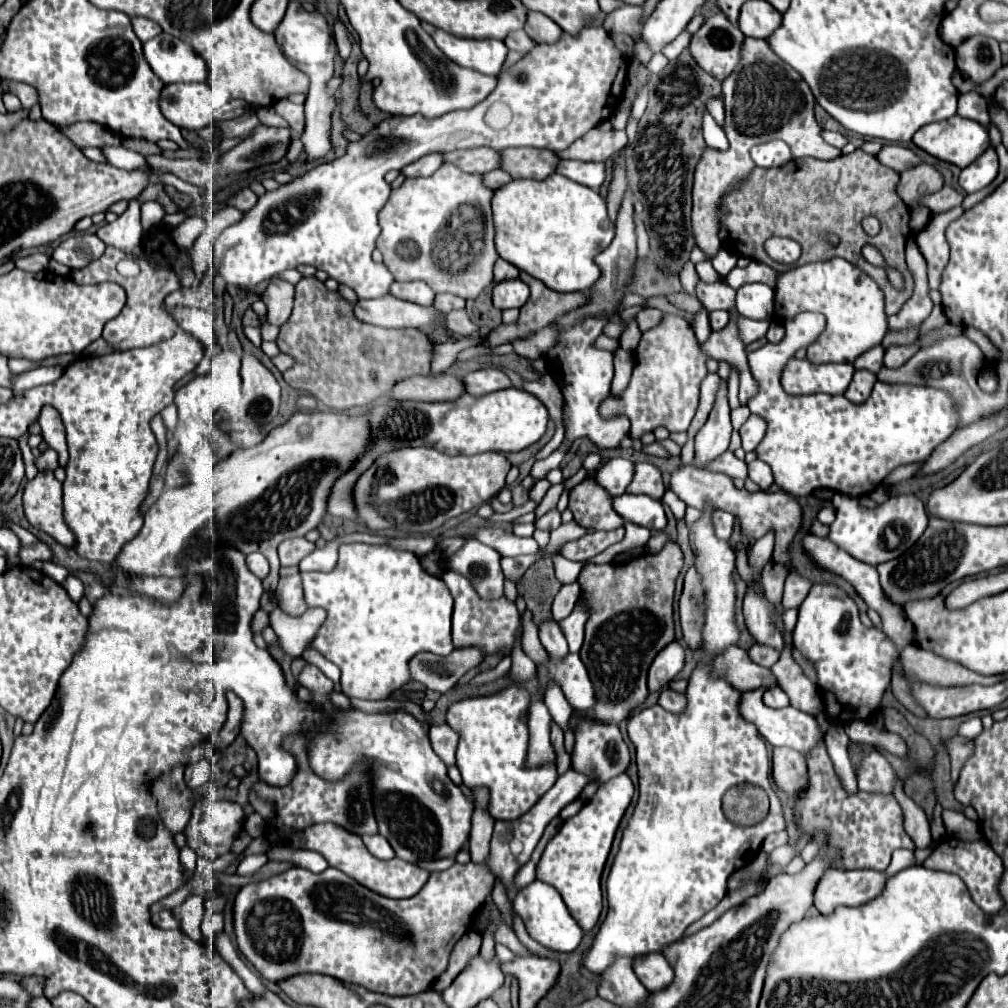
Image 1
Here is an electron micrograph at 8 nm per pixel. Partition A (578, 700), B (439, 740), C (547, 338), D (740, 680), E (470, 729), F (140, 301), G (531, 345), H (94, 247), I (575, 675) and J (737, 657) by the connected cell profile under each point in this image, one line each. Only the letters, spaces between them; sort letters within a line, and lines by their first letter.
A I
B
C G
D J
E
F
H

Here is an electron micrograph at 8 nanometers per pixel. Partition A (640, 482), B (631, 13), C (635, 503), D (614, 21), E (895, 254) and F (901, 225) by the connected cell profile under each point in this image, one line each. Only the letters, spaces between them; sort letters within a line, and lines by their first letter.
A
B D
C
E F

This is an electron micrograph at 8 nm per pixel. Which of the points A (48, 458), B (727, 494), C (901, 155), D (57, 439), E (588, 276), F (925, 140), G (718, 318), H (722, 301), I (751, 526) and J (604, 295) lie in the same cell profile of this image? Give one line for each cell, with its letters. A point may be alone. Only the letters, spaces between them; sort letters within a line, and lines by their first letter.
A
B I
C
D
E
F
G
H
J

